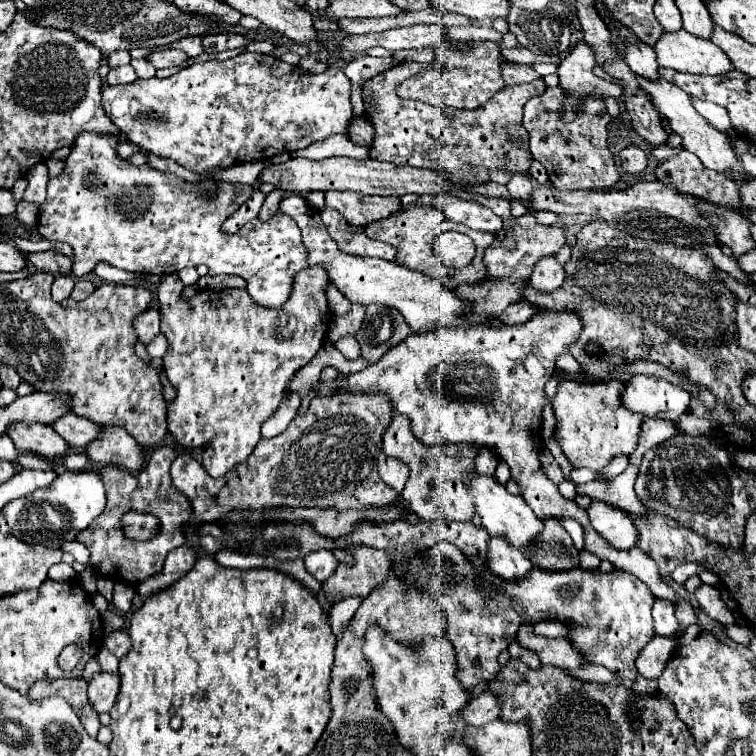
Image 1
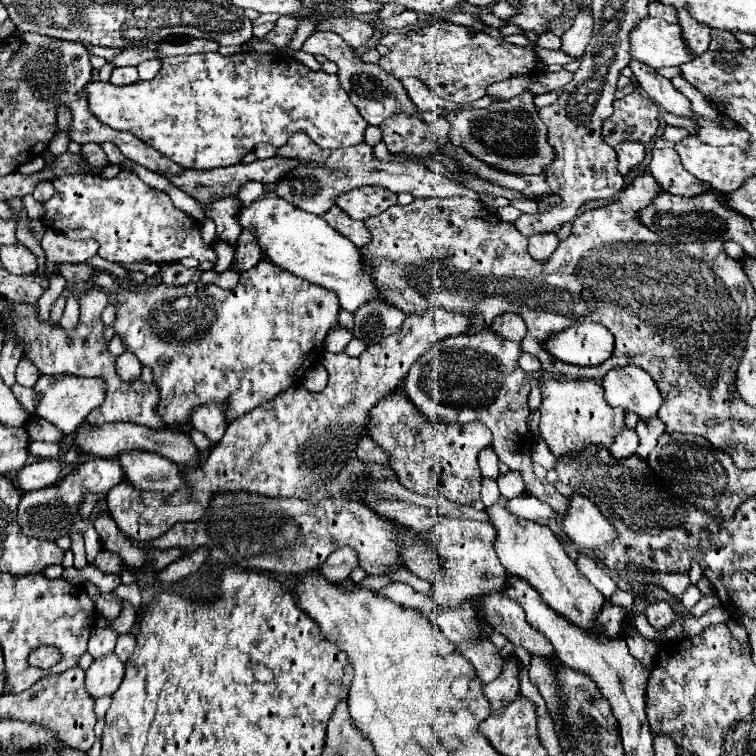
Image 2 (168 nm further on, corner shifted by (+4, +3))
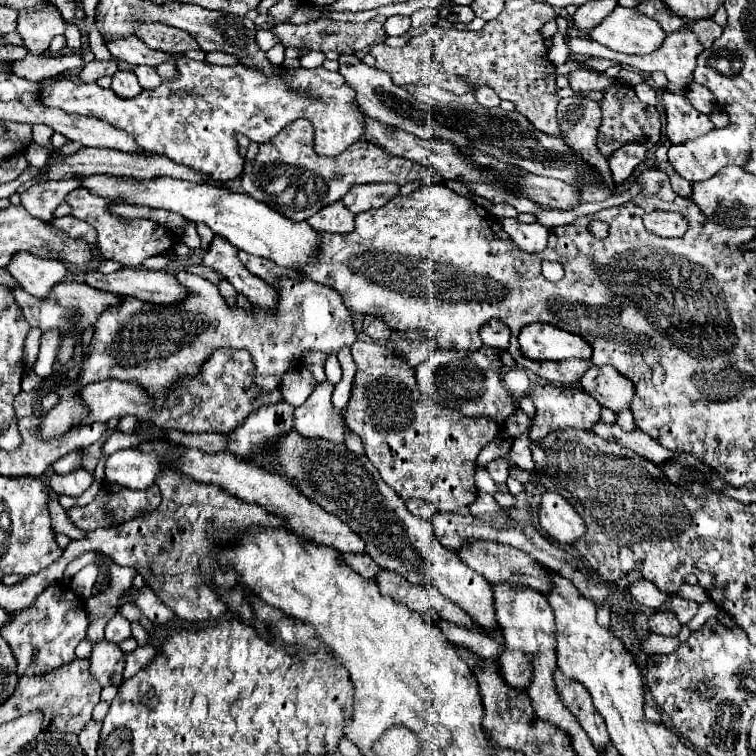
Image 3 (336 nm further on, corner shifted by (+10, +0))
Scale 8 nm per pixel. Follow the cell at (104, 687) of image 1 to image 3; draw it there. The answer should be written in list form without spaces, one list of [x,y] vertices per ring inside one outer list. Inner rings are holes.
[[[101,640],[93,644],[91,652],[91,674],[99,680],[101,686],[113,684],[119,686],[123,682],[123,666],[125,666],[125,654],[119,648],[119,644]]]

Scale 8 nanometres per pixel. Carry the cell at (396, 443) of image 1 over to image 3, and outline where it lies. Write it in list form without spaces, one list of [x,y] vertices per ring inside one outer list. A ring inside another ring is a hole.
[[[355,342],[351,354],[357,366],[351,400],[345,408],[345,422],[355,432],[365,448],[365,456],[379,470],[381,478],[403,498],[403,500],[427,500],[437,510],[449,512],[453,508],[469,506],[477,498],[477,488],[473,482],[475,458],[485,444],[495,440],[499,426],[485,416],[463,416],[461,412],[445,406],[437,406],[427,394],[417,390],[415,368],[409,366],[401,356],[397,356],[389,346],[379,342]]]

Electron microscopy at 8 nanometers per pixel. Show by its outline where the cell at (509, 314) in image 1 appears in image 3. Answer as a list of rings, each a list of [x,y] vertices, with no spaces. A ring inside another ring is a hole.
[[[489,320],[481,326],[481,340],[485,346],[505,350],[509,346],[509,328],[501,320]]]

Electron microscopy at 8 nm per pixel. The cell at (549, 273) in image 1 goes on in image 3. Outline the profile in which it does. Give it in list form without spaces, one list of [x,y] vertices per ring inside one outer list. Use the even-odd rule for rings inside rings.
[[[503,218],[501,226],[523,252],[541,252],[547,246],[549,230],[541,224],[523,224],[517,218]]]

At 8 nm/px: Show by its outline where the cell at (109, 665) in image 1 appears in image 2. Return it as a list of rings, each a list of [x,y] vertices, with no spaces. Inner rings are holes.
[[[93,629],[91,639],[89,639],[89,653],[93,659],[99,659],[103,655],[113,653],[117,643],[117,633],[111,629]]]

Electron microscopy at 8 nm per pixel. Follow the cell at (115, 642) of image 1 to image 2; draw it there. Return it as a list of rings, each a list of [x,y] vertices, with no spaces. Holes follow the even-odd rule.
[[[127,633],[127,635],[119,635],[117,645],[115,645],[115,655],[125,663],[125,661],[131,657],[133,647],[135,647],[135,635],[131,635],[131,633]]]

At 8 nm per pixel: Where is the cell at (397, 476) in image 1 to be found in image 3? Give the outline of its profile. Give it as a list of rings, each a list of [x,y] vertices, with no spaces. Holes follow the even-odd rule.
[[[317,384],[307,402],[295,408],[295,430],[303,436],[317,436],[343,444],[343,414],[331,404],[333,386]]]

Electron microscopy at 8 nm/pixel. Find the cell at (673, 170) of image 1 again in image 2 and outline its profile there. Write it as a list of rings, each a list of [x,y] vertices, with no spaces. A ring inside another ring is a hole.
[[[653,149],[649,171],[655,177],[655,181],[675,195],[697,195],[699,191],[709,191],[711,185],[691,175],[675,149]]]

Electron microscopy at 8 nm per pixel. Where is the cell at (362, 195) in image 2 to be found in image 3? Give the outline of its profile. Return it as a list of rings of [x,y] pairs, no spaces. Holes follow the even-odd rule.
[[[357,184],[345,194],[343,202],[353,214],[359,214],[365,210],[375,210],[385,206],[397,194],[399,186],[393,184]]]

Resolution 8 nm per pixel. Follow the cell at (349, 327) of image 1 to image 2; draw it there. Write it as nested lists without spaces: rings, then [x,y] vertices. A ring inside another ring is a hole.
[[[339,323],[335,327],[331,327],[331,331],[327,333],[325,339],[325,349],[331,353],[341,353],[345,349],[345,345],[351,341],[351,331],[347,331],[345,327],[341,327]]]

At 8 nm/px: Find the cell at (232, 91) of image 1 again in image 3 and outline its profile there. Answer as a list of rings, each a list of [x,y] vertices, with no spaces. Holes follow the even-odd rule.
[[[179,58],[177,60],[177,70],[179,76],[175,80],[163,80],[163,84],[157,90],[143,90],[141,96],[125,100],[117,98],[113,90],[105,90],[97,84],[81,84],[73,80],[53,80],[45,78],[39,86],[39,102],[51,108],[61,108],[69,114],[85,114],[85,116],[95,116],[105,122],[111,122],[113,126],[119,126],[121,130],[129,132],[141,148],[153,154],[167,156],[169,160],[177,164],[185,164],[201,174],[211,176],[213,180],[235,180],[239,178],[243,170],[243,156],[239,156],[239,146],[235,140],[235,134],[241,132],[249,136],[253,142],[267,142],[273,136],[279,134],[281,128],[285,128],[289,122],[295,122],[297,118],[305,118],[313,124],[315,128],[315,150],[317,154],[323,156],[337,156],[341,154],[347,146],[357,142],[361,134],[365,132],[363,126],[363,116],[353,108],[353,88],[347,86],[345,78],[341,78],[339,72],[329,72],[323,66],[305,70],[287,70],[283,68],[283,76],[265,76],[253,68],[245,68],[241,64],[235,66],[211,66],[207,62],[195,62],[191,58]],[[307,90],[315,98],[303,98],[297,92]]]

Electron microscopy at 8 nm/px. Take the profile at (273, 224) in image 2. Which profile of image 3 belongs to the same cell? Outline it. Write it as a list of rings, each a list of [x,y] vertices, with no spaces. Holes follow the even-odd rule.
[[[91,174],[77,178],[81,180],[83,188],[91,190],[93,194],[101,194],[101,198],[105,200],[121,200],[123,204],[129,206],[171,210],[195,224],[207,224],[217,236],[225,238],[243,252],[269,258],[279,266],[287,266],[297,272],[301,272],[301,268],[309,264],[317,254],[317,230],[309,228],[307,222],[291,222],[289,218],[283,218],[281,214],[273,212],[263,202],[249,198],[247,194],[231,192],[227,188],[213,188],[209,184],[177,180],[169,176],[135,180],[135,178],[117,178],[109,174]]]

